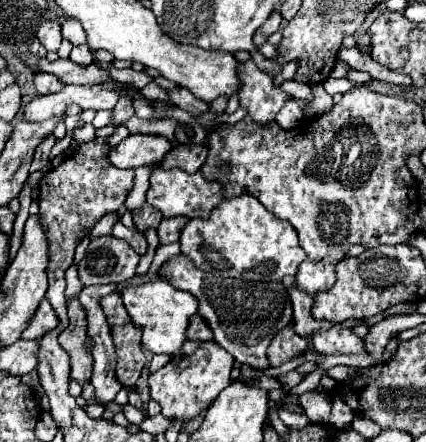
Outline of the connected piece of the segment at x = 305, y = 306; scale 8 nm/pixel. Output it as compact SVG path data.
M293 283L289 285L289 295L293 299L293 323L295 323L295 331L305 337L307 341L311 341L311 331L321 329L321 327L331 327L331 323L327 321L315 321L311 319L311 305L313 305L313 297L307 295L305 291L299 291Z

